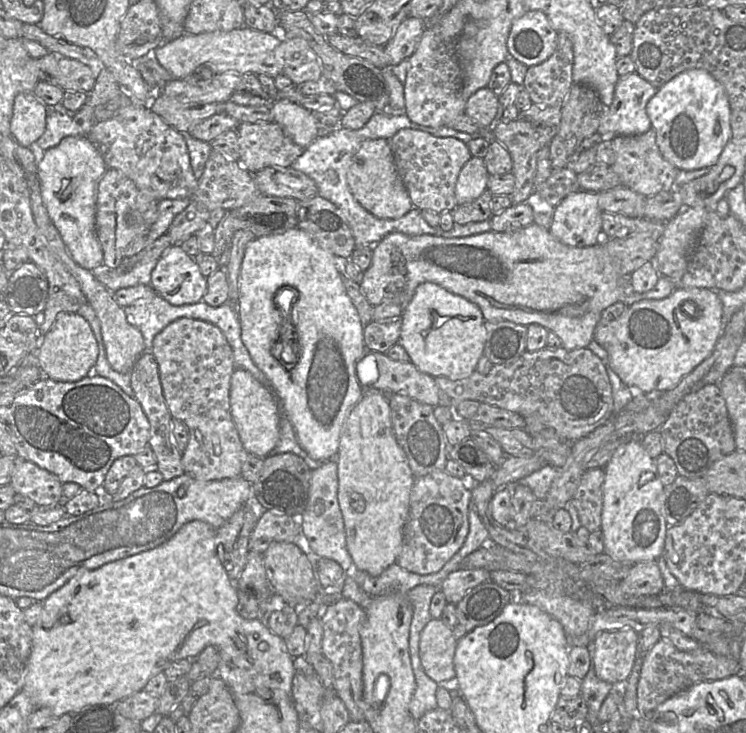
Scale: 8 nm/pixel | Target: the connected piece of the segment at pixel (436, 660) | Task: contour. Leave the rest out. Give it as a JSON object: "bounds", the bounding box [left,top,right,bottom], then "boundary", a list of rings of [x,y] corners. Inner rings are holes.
{"bounds":[420,618,458,692],"boundary":[[[432,618],[420,637],[420,655],[428,676],[457,692],[454,657],[458,645],[453,628],[441,618]]]}

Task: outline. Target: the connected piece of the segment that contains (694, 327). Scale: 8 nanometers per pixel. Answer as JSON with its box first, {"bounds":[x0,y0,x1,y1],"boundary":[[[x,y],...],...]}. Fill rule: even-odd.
{"bounds":[606,288,723,398],"boundary":[[[678,288],[661,300],[643,300],[626,308],[618,321],[614,334],[606,346],[609,366],[630,387],[633,397],[646,394],[656,398],[675,388],[714,350],[723,332],[723,305],[718,294],[708,288]]]}

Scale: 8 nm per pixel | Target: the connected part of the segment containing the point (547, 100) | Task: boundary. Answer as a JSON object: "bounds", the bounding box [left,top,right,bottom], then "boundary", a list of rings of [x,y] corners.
{"bounds":[523,32,573,107],"boundary":[[[558,32],[554,53],[544,62],[527,68],[523,88],[532,103],[562,107],[573,85],[573,43],[565,32]]]}

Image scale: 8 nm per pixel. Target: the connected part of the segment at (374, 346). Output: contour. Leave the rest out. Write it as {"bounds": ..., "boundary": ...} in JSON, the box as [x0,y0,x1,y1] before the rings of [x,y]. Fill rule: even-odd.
{"bounds":[363,318,401,354],"boundary":[[[400,318],[388,321],[372,320],[364,325],[363,339],[367,351],[385,354],[390,347],[398,343],[401,325]]]}

